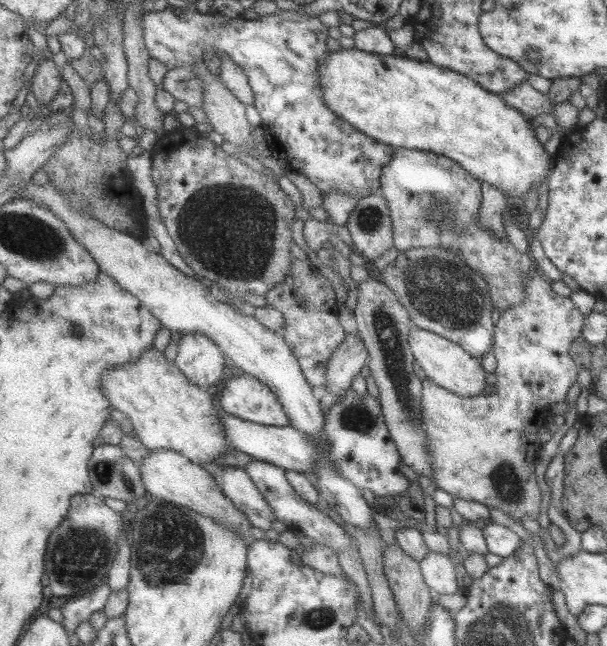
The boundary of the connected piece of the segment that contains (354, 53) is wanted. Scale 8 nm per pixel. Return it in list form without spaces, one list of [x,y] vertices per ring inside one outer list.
[[[354,46],[353,49],[331,51],[329,58],[321,63],[320,74],[329,108],[367,136],[390,144],[395,150],[409,148],[447,156],[461,164],[461,168],[477,181],[485,181],[499,192],[507,193],[509,200],[524,197],[530,188],[537,190],[548,177],[549,161],[553,164],[553,157],[545,152],[524,114],[517,112],[501,95],[489,92],[460,72],[400,53],[378,55]]]

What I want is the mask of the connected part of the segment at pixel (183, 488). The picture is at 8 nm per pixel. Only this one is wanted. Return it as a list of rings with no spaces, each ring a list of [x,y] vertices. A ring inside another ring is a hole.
[[[171,449],[151,451],[149,457],[145,457],[141,464],[141,474],[151,495],[191,508],[200,516],[211,517],[225,523],[229,529],[241,533],[249,546],[257,541],[251,533],[253,522],[249,520],[249,516],[237,508],[211,472],[207,472],[203,466],[192,461],[188,456]]]

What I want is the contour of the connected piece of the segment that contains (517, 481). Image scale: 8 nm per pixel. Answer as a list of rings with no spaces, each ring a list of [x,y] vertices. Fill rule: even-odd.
[[[540,271],[533,273],[533,275],[529,275],[529,278],[524,281],[525,297],[523,304],[507,307],[507,309],[503,309],[503,311],[499,312],[496,336],[493,342],[493,356],[496,360],[496,369],[494,370],[496,381],[493,384],[493,391],[491,393],[462,397],[456,392],[443,388],[428,376],[424,379],[423,422],[425,422],[424,428],[428,435],[429,452],[431,452],[431,456],[433,456],[433,474],[435,474],[435,480],[433,481],[438,487],[446,491],[453,498],[461,497],[461,499],[473,500],[485,504],[489,508],[498,508],[517,522],[521,522],[521,517],[525,516],[525,514],[534,520],[537,520],[537,517],[539,517],[541,494],[534,473],[536,457],[538,450],[542,445],[538,440],[538,431],[541,426],[544,426],[544,423],[551,414],[551,404],[556,401],[565,400],[567,390],[569,390],[569,387],[572,384],[575,384],[575,378],[577,378],[579,369],[573,362],[573,359],[571,359],[568,348],[571,346],[571,341],[580,334],[581,327],[584,323],[584,315],[575,308],[575,305],[573,305],[573,302],[571,302],[568,297],[558,296],[555,292],[552,292],[550,284],[551,282],[545,278]]]

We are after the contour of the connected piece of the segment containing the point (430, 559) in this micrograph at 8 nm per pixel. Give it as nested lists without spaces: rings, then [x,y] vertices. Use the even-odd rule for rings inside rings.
[[[431,551],[420,564],[426,583],[436,595],[455,594],[460,589],[451,555]]]

